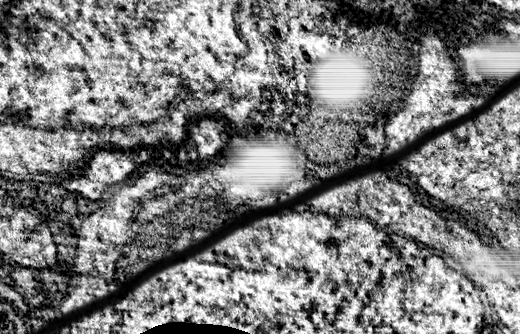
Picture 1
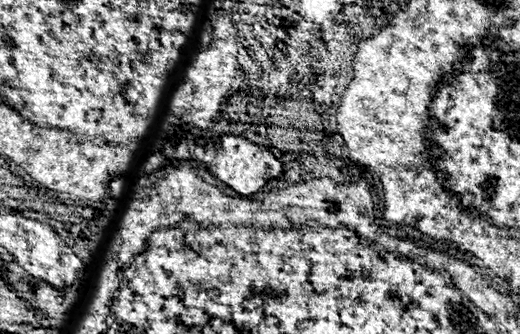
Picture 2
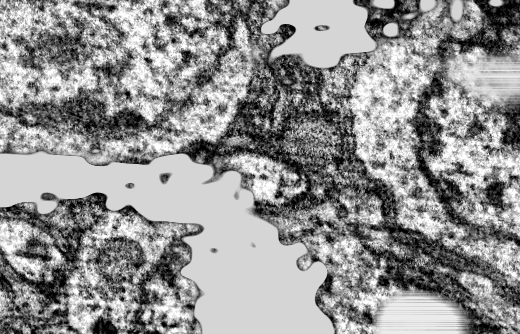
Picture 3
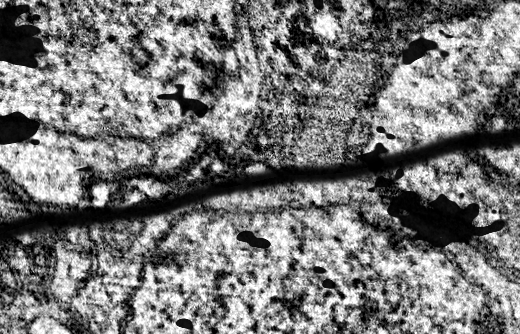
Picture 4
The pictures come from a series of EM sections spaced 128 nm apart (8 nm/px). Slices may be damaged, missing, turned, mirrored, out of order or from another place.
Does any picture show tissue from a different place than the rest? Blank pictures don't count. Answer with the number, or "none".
none

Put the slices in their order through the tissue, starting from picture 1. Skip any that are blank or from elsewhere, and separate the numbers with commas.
1, 4, 2, 3

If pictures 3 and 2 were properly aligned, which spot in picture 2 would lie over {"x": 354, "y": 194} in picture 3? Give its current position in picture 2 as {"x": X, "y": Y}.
{"x": 343, "y": 189}

